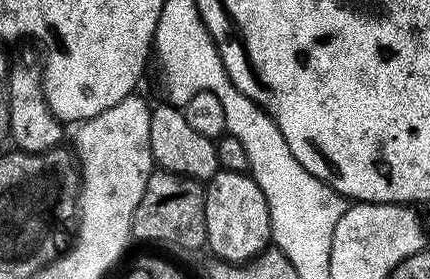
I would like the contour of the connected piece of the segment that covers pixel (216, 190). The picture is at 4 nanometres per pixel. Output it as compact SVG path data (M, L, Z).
M225 171L218 173L206 184L203 196L203 222L205 243L215 254L216 260L225 263L249 263L262 251L268 250L272 242L271 218L265 193L250 174L242 171Z

